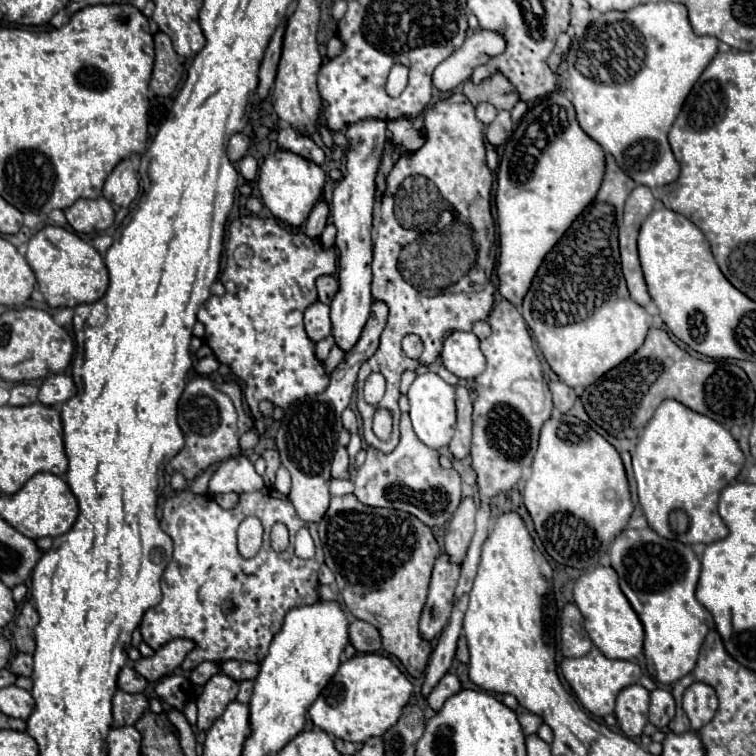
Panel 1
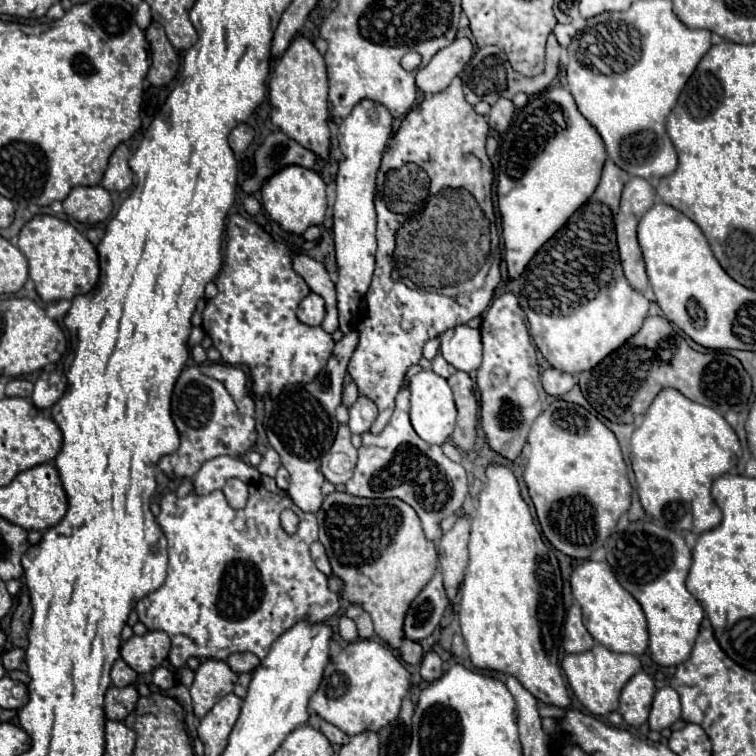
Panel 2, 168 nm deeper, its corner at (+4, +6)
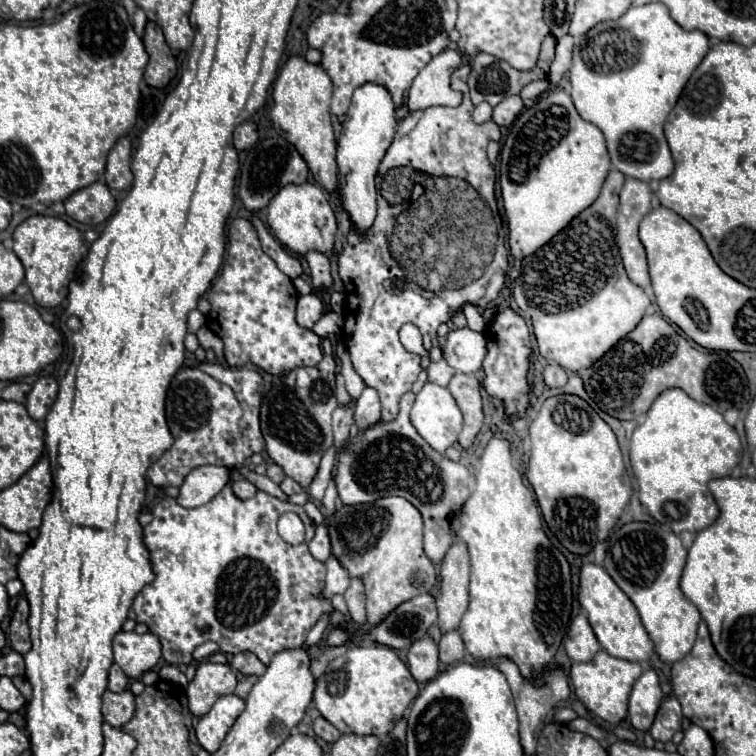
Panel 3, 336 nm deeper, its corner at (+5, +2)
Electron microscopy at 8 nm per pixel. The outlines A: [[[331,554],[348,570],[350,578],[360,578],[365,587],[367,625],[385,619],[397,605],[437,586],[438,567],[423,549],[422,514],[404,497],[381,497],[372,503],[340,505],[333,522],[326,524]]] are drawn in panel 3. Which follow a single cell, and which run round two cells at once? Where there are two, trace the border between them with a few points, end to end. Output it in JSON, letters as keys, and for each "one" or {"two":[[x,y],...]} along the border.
{"A":"one"}

